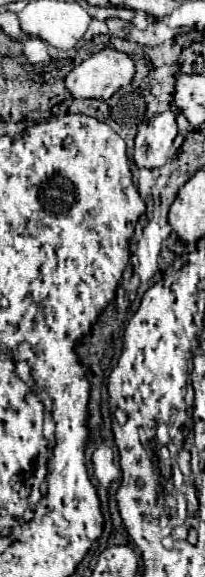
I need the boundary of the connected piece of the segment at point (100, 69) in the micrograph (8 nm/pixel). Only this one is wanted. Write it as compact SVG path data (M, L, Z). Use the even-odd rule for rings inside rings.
M105 48L75 66L65 78L65 88L73 98L107 100L121 86L129 84L133 74L135 64L127 54Z

